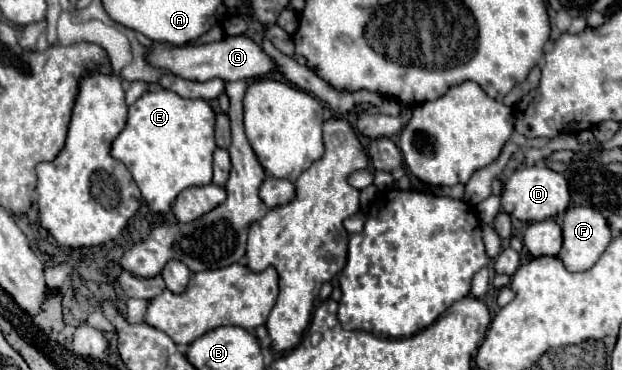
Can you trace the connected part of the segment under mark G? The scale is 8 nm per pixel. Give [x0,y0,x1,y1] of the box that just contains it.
[149,37,277,81]

